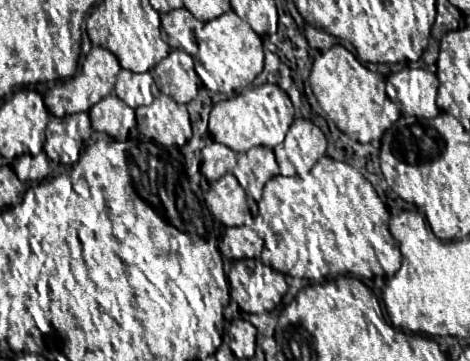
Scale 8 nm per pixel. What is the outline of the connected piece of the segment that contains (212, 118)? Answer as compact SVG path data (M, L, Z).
M272 83L248 85L230 99L218 101L209 114L208 133L214 141L230 147L236 153L248 151L250 147L276 147L284 141L286 131L294 121L294 107L290 97Z

